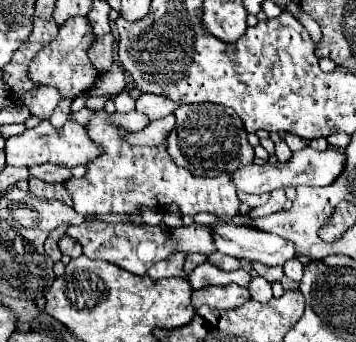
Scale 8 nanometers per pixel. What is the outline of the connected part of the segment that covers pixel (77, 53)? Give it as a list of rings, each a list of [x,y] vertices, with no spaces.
[[[75,16],[69,18],[61,28],[57,38],[47,44],[29,64],[29,80],[37,86],[53,86],[59,90],[61,98],[75,98],[81,92],[87,92],[89,88],[93,88],[95,78],[99,76],[99,72],[95,70],[95,66],[91,64],[87,50],[93,42],[95,34],[91,30],[89,18],[87,16]]]

